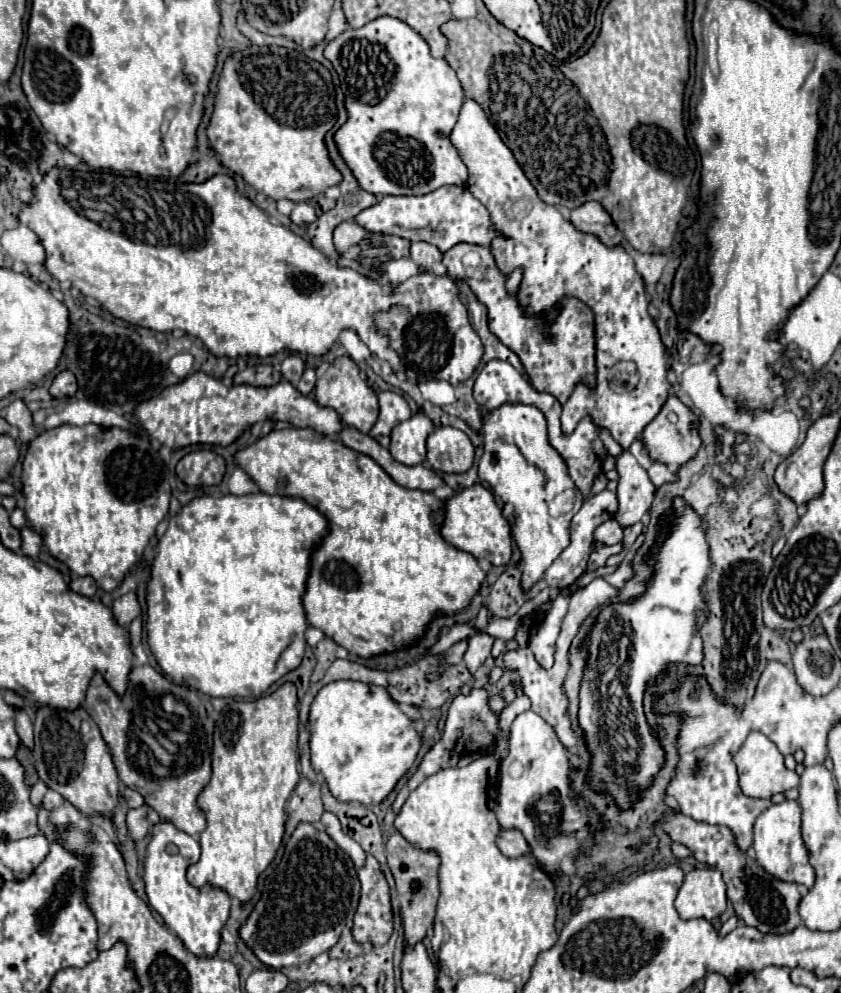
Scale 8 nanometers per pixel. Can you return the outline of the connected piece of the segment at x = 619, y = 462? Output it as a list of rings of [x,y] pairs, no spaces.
[[[624,450],[624,454],[616,458],[616,470],[620,474],[620,480],[616,490],[618,512],[614,518],[622,528],[628,528],[640,522],[642,516],[648,512],[656,486],[650,482],[646,470],[628,450]]]

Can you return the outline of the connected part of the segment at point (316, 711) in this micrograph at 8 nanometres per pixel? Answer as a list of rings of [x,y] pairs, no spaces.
[[[338,680],[324,686],[310,706],[310,754],[312,768],[326,778],[326,784],[340,802],[380,804],[412,768],[422,734],[400,710],[386,688]]]

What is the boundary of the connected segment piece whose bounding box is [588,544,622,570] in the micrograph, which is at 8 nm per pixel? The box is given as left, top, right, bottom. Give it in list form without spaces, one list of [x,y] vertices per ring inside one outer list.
[[[596,544],[594,546],[594,552],[592,552],[592,556],[590,556],[590,560],[588,560],[588,570],[596,570],[596,568],[602,568],[604,566],[604,562],[606,562],[606,558],[608,556],[612,556],[612,554],[616,554],[616,550],[618,550],[618,554],[622,552],[622,544],[618,546],[602,546],[602,544]]]

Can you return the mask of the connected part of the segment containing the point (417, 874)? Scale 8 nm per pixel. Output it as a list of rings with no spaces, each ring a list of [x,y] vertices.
[[[398,832],[392,834],[386,842],[386,858],[388,866],[396,880],[396,892],[400,900],[400,912],[404,920],[404,936],[406,944],[418,944],[422,942],[434,922],[434,910],[438,902],[438,854],[436,852],[422,852],[414,846],[410,846]]]

